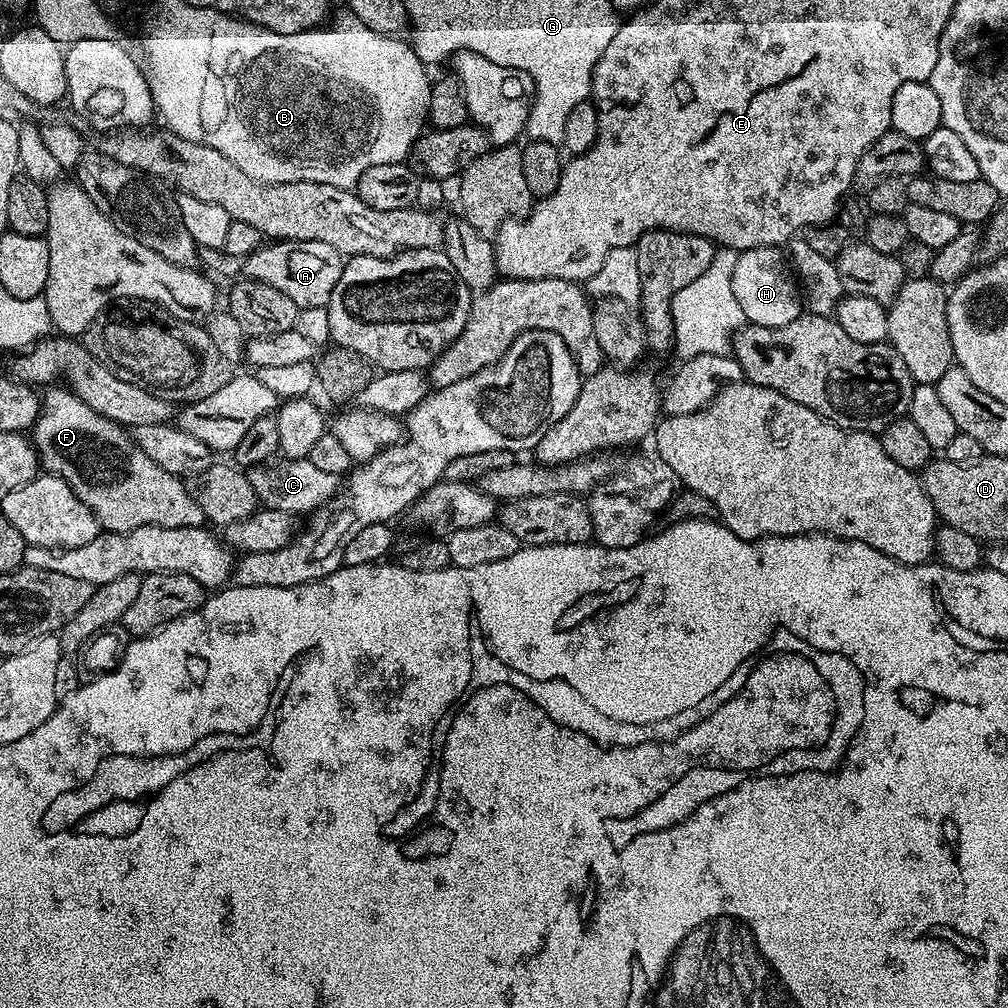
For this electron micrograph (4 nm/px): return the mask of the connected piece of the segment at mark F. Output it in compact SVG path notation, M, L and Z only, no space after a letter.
M52 386L43 393L40 416L30 429L30 441L39 456L45 473L60 476L90 506L104 532L130 532L146 525L163 528L198 528L205 523L206 514L194 498L190 498L187 483L181 477L162 470L136 445L131 431L115 424L110 418L90 410L64 386Z

